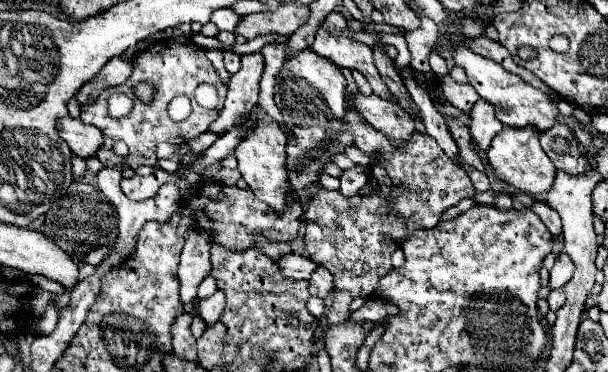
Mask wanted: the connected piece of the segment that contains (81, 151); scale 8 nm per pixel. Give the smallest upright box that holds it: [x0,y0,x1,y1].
[57,116,101,158]

